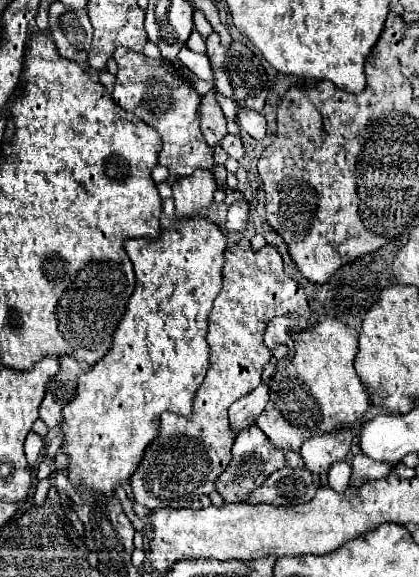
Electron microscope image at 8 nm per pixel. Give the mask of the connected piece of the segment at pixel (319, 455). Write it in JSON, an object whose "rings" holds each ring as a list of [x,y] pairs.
{"rings":[[[337,431],[335,435],[319,435],[307,439],[301,447],[301,457],[305,463],[305,469],[313,475],[329,473],[331,465],[337,461],[343,461],[349,453],[353,433],[351,431]]]}

